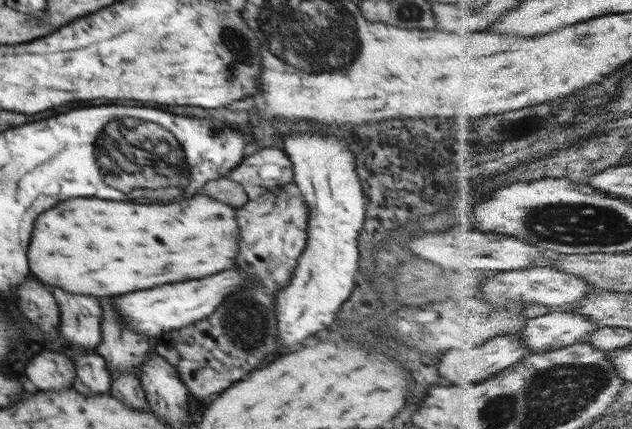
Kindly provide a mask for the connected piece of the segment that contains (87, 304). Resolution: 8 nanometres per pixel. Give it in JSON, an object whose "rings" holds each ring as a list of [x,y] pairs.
{"rings":[[[56,287],[52,291],[60,307],[60,331],[66,341],[88,353],[96,353],[102,343],[102,309],[98,301],[88,295],[66,295]]]}

